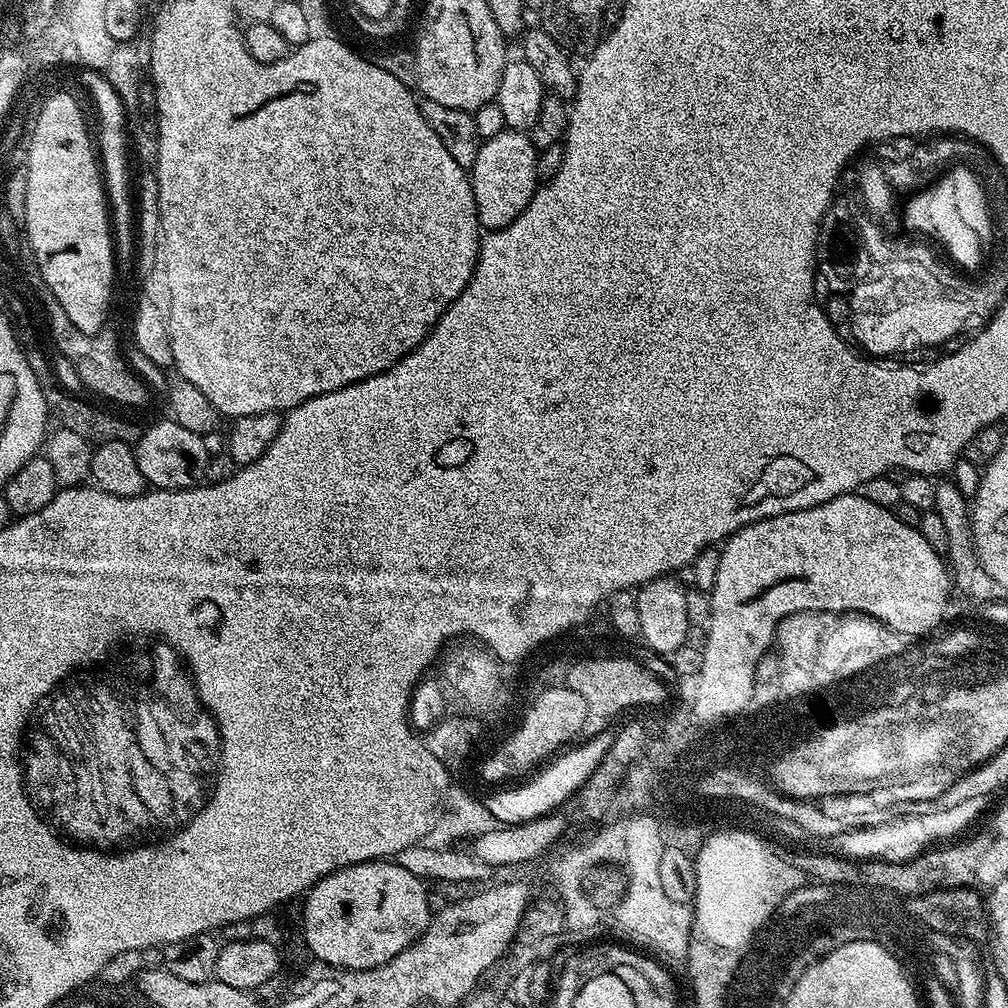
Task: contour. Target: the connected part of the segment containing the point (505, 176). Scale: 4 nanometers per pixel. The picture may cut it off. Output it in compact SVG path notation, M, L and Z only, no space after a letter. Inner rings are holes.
M505 130L494 138L483 141L470 169L472 193L476 199L476 213L480 227L484 230L506 228L526 210L530 198L536 193L537 148L532 144L529 133Z

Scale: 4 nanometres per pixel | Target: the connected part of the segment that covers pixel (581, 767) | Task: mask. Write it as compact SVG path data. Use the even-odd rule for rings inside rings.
M599 732L597 736L587 739L582 746L575 745L553 759L534 780L520 786L517 789L498 790L489 797L485 797L485 804L501 825L520 824L523 821L530 821L538 816L547 815L549 812L557 811L568 798L569 800L582 787L583 783L591 776L592 760L600 758L598 742L602 744L606 740L606 748L611 743L606 738L606 732Z

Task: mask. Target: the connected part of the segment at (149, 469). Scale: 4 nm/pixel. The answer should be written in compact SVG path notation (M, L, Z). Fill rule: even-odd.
M163 418L141 431L134 447L138 458L138 470L142 470L145 481L153 489L169 488L182 490L197 487L205 479L204 471L208 468L208 448L205 437L197 432L178 426L172 419Z

